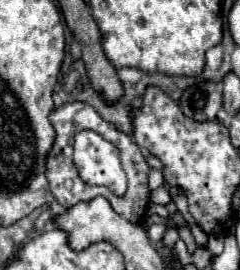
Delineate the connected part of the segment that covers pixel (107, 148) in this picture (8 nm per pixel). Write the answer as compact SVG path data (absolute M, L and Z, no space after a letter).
M84 130L75 135L73 162L85 184L107 186L117 196L125 194L127 178L119 162L119 150L99 134L86 135Z

